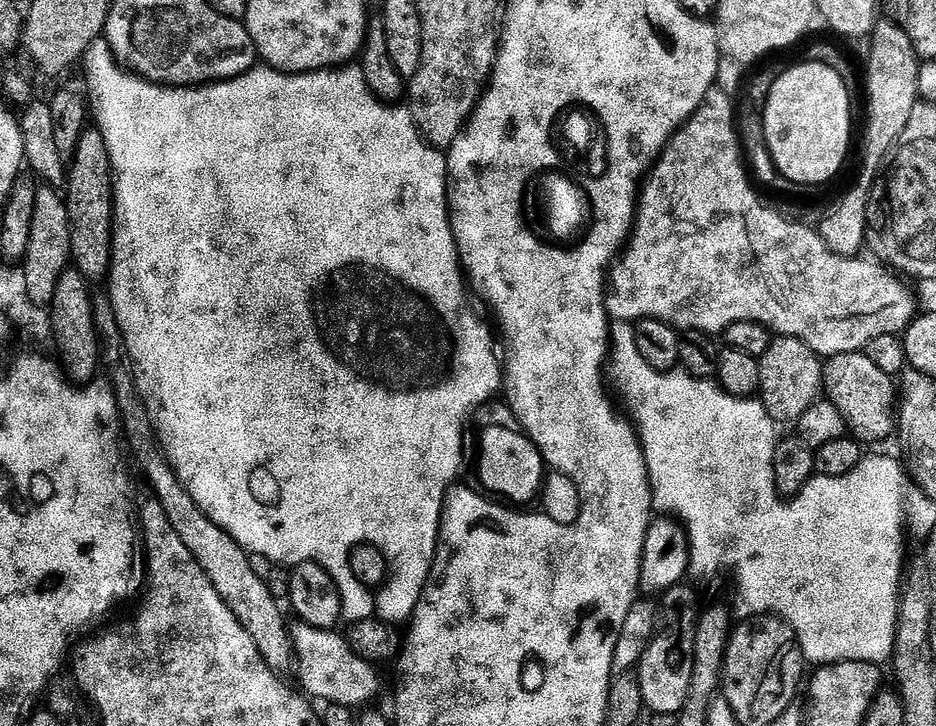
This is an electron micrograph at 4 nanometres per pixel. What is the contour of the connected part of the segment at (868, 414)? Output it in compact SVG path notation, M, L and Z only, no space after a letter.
M851 352L831 357L824 364L825 385L832 388L830 399L847 421L851 435L871 446L884 441L896 428L895 381L871 362L867 353Z

